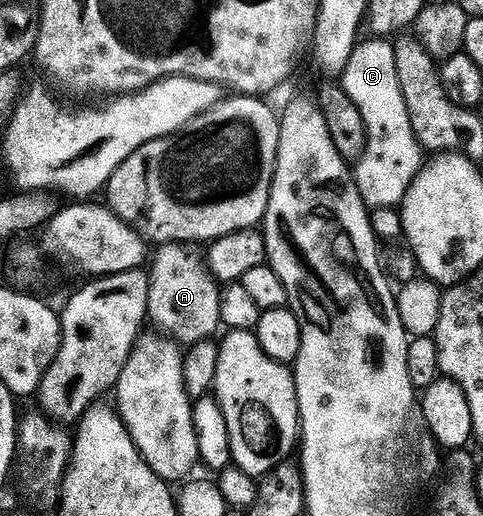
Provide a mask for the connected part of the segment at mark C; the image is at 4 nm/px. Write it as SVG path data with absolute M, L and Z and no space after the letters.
M369 38L355 43L346 62L346 71L341 73L340 84L345 88L352 102L363 115L364 130L366 130L366 153L362 156L362 169L357 169L356 179L362 196L371 209L390 208L401 205L412 182L418 177L418 171L424 163L424 149L418 143L414 127L408 114L408 106L404 102L404 94L400 90L400 78L396 74L396 54L394 44L386 38Z

